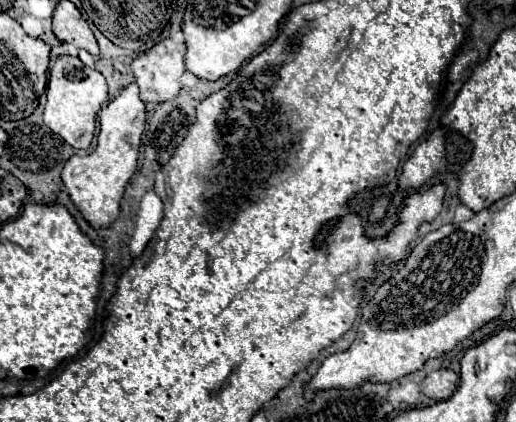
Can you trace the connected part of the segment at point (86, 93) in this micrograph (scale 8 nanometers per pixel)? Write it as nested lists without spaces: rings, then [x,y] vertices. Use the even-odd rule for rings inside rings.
[[[67,55],[57,57],[57,61],[49,71],[47,105],[43,111],[45,125],[53,133],[63,137],[75,149],[87,149],[95,133],[95,115],[105,101],[107,101],[107,83],[99,71],[85,67],[79,61],[79,57],[67,57]]]

